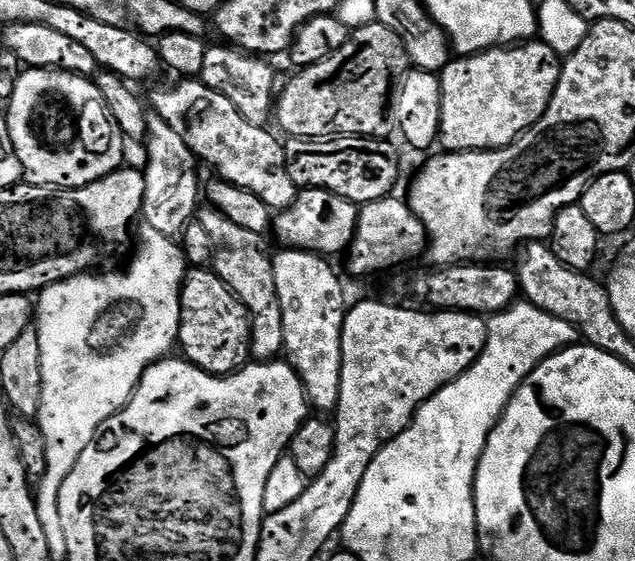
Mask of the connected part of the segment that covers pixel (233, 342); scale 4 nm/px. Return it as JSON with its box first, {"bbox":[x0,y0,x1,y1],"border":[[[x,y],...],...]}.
{"bbox":[179,268,252,374],"border":[[[192,268],[180,287],[179,349],[183,357],[207,374],[235,374],[249,365],[252,353],[252,320],[248,309],[232,295],[228,285],[208,268]]]}

